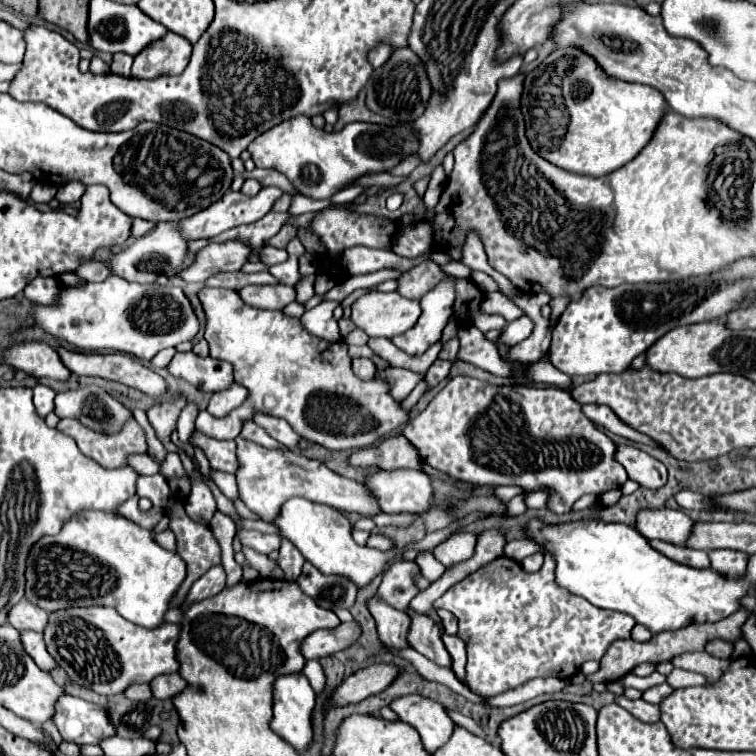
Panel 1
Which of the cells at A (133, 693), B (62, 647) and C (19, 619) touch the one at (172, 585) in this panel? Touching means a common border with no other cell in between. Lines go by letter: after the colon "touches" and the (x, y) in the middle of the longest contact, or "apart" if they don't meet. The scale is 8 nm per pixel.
A: apart
B: touches (112, 608)
C: touches (37, 605)

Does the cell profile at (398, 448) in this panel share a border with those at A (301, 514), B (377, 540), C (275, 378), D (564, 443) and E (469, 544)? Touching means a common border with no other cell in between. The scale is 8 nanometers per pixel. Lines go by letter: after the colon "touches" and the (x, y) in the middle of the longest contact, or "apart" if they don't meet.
A: apart
B: apart
C: touches (371, 445)
D: touches (413, 446)
E: apart

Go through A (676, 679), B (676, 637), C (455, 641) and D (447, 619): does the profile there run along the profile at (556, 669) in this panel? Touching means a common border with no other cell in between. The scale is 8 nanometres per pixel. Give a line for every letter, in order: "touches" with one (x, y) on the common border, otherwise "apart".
A: apart
B: touches (610, 645)
C: touches (465, 654)
D: touches (452, 614)

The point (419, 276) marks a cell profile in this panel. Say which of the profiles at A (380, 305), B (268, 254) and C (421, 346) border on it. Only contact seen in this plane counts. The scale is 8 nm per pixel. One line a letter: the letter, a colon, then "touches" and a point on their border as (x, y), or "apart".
A: touches (406, 297)
B: apart
C: touches (433, 288)

